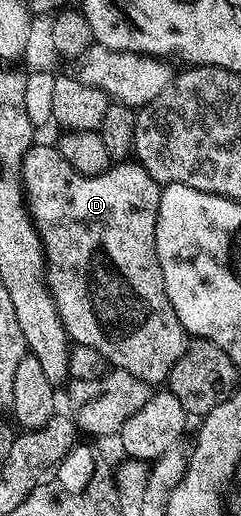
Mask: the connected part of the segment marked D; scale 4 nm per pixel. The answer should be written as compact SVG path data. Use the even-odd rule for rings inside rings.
M34 144L30 146L23 162L22 179L25 181L25 196L29 207L29 215L33 218L33 225L37 227L38 234L41 235L41 246L45 250L49 291L53 293L53 303L57 306L61 322L65 325L65 330L70 339L78 346L95 348L95 352L103 352L103 356L109 362L110 367L125 369L148 384L164 383L169 377L175 360L179 360L179 356L183 356L187 345L187 335L179 316L175 316L175 308L171 308L171 300L167 296L167 288L163 284L163 272L159 268L159 260L157 259L155 228L159 216L159 200L161 199L162 187L142 166L133 160L121 162L118 166L117 163L110 165L109 169L101 174L80 174L75 172L75 168L71 168L71 164L67 164L67 160L63 160L63 156L59 156L57 147L53 144L49 144L49 146Z

